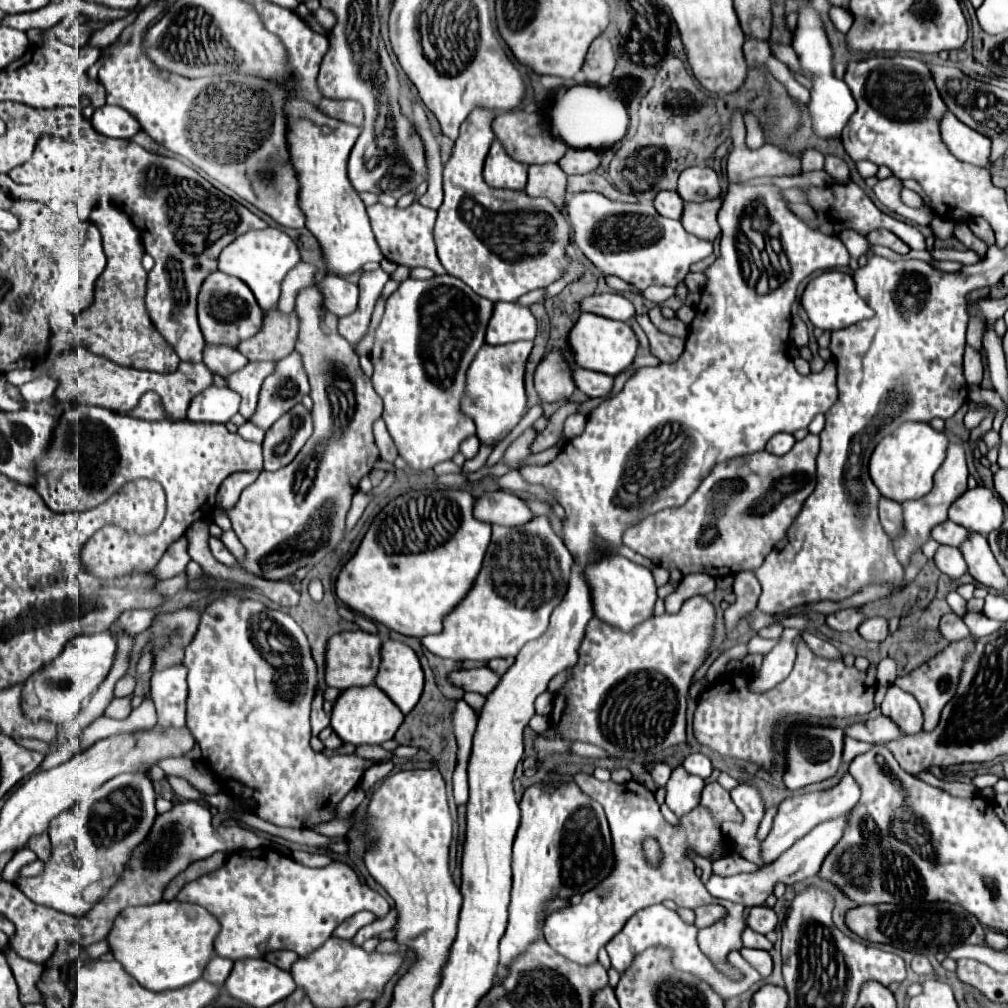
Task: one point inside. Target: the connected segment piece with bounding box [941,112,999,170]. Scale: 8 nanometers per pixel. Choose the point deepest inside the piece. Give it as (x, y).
(968, 145)

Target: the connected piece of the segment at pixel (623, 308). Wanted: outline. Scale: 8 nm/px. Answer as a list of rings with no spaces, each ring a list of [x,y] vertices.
[[[601,294],[601,296],[589,296],[581,302],[581,312],[593,312],[611,320],[625,320],[629,322],[635,318],[635,306],[631,300],[627,300],[623,294]]]

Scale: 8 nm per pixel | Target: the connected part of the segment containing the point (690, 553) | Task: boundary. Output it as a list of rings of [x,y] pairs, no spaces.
[[[809,434],[801,442],[795,442],[791,454],[773,456],[765,450],[753,452],[747,456],[731,458],[717,464],[711,474],[701,482],[697,492],[681,508],[665,508],[649,518],[631,526],[623,536],[623,544],[635,550],[637,554],[653,560],[655,564],[671,572],[671,580],[683,580],[683,576],[693,572],[739,572],[755,570],[761,566],[765,556],[773,546],[785,536],[793,518],[799,514],[807,496],[815,490],[817,484],[817,466],[815,458],[819,454],[819,436]]]

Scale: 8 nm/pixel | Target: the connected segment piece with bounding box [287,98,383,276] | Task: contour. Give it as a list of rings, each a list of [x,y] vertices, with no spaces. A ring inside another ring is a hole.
[[[289,98],[287,114],[293,168],[301,178],[301,210],[307,216],[307,230],[321,246],[329,274],[349,276],[361,270],[367,262],[383,260],[383,254],[371,232],[365,204],[347,178],[347,158],[361,134],[361,128],[343,124],[341,120],[325,118],[315,106],[309,106],[309,102],[297,102],[297,98]]]

